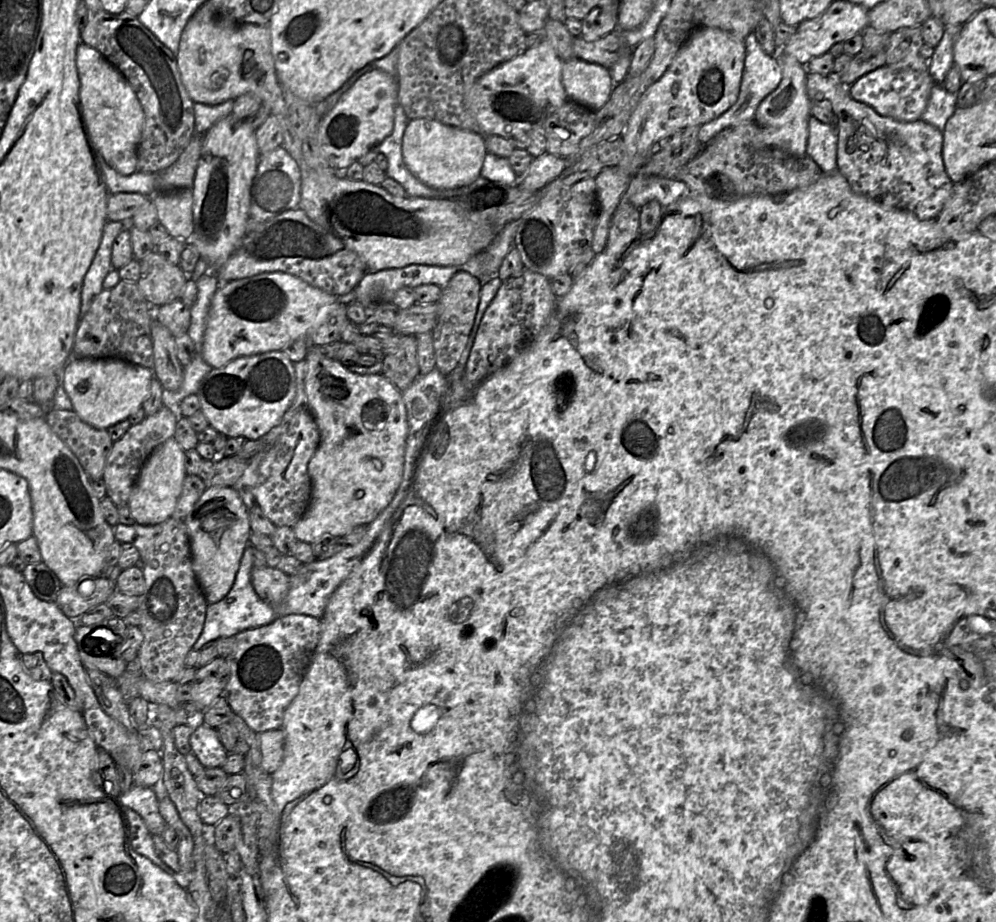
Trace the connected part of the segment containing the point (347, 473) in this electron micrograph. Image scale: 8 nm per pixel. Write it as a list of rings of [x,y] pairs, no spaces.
[[[310,346],[305,359],[307,406],[320,430],[320,443],[308,463],[311,499],[293,532],[296,540],[313,544],[326,538],[345,537],[354,527],[367,526],[390,503],[404,472],[408,422],[402,392],[381,373],[354,373],[342,362],[327,358],[317,347]]]

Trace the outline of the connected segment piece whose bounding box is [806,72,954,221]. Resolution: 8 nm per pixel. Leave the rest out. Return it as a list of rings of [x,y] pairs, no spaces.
[[[807,73],[806,89],[810,101],[828,100],[832,105],[837,133],[836,169],[858,194],[877,200],[881,205],[914,214],[920,220],[935,220],[948,201],[954,183],[943,162],[943,132],[923,121],[903,122],[883,116],[869,105],[854,100],[842,83],[833,84],[827,76]]]

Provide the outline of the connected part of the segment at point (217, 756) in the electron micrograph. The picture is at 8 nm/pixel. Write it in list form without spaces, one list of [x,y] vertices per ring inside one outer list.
[[[194,721],[189,744],[191,752],[204,768],[221,767],[229,754],[217,736],[214,728],[200,721]]]

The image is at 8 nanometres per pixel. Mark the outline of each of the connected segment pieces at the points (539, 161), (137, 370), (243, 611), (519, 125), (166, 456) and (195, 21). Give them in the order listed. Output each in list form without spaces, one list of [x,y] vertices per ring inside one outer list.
[[[549,153],[533,158],[526,173],[519,179],[523,190],[538,191],[559,176],[568,166],[568,159]]]
[[[71,358],[63,371],[63,385],[79,417],[97,429],[128,419],[147,398],[153,370],[121,358]]]
[[[248,545],[241,558],[240,566],[230,591],[219,602],[207,605],[203,630],[192,649],[198,651],[207,642],[218,640],[223,637],[234,637],[243,630],[269,624],[276,617],[282,615],[284,609],[281,608],[284,608],[285,606],[281,606],[280,611],[278,612],[277,608],[273,605],[261,605],[255,598],[253,592],[247,591],[249,583],[248,577],[251,581],[253,566],[253,555],[251,554],[251,549]]]
[[[545,38],[539,45],[526,48],[479,77],[467,95],[467,108],[484,136],[515,138],[543,126],[545,120],[568,100],[562,84],[563,64]]]
[[[172,437],[156,447],[148,456],[127,502],[135,523],[157,525],[171,517],[186,477],[185,453],[186,451]]]
[[[204,4],[183,30],[176,62],[182,83],[194,103],[217,105],[244,94],[253,94],[260,98],[262,106],[267,107],[271,115],[286,116],[286,103],[276,74],[268,25],[235,23],[223,18],[213,5]]]

